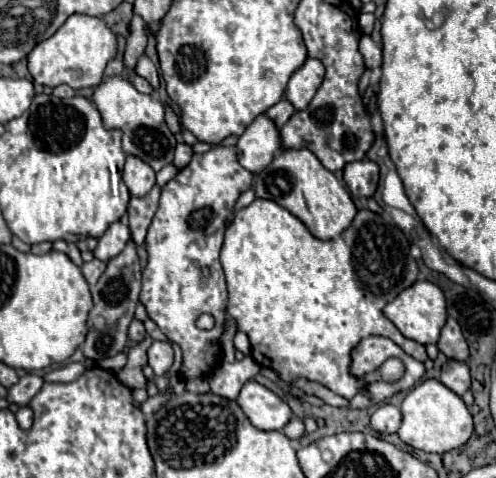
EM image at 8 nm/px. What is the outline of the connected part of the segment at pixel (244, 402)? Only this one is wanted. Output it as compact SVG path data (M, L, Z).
M247 381L243 385L237 403L249 421L263 431L283 429L293 415L283 399L279 399L273 391L259 385L257 381Z

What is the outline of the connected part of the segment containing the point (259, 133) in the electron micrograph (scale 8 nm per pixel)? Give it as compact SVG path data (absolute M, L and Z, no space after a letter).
M259 115L239 137L237 157L247 171L259 173L273 161L279 147L281 147L281 137L277 127L273 125L271 119Z

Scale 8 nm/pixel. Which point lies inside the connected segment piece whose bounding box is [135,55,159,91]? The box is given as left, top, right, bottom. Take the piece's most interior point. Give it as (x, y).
(145, 68)

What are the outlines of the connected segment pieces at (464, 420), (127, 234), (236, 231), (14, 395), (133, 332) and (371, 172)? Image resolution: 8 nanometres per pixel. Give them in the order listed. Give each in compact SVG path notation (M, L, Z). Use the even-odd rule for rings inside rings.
M425 379L415 385L403 399L401 413L403 423L397 435L413 449L421 449L425 453L447 453L451 449L457 449L465 445L473 433L473 419L465 403L437 379Z
M121 221L113 223L103 237L99 237L99 245L95 247L93 255L101 261L109 261L113 257L117 257L121 253L121 249L125 249L127 241L131 239L131 231L127 225L123 225Z
M255 199L249 207L237 211L229 223L221 249L221 265L229 289L227 315L231 315L239 331L249 335L251 357L261 367L271 367L287 383L303 377L351 399L369 383L367 375L357 377L351 373L351 349L369 335L389 337L403 351L409 351L413 359L421 363L427 361L425 345L403 337L381 311L389 299L395 299L417 279L419 269L415 259L409 255L409 239L399 227L389 225L381 215L369 209L361 209L353 225L337 239L321 241L313 237L295 215L275 201Z
M25 373L21 375L19 383L15 383L11 389L9 389L9 395L7 395L7 401L9 403L15 403L19 407L27 407L31 403L31 399L41 391L45 379L41 375L31 375L31 373Z
M133 319L131 325L128 328L128 337L133 343L139 343L143 337L145 337L145 327L139 319Z
M369 159L353 161L345 165L343 179L353 197L373 197L379 183L379 167Z

